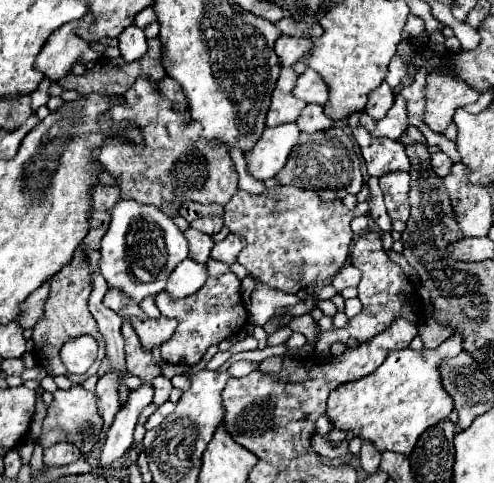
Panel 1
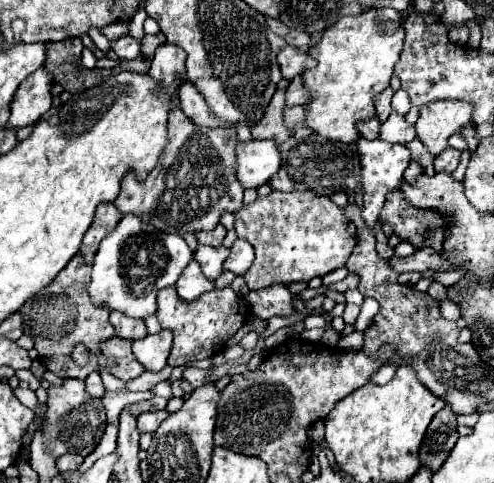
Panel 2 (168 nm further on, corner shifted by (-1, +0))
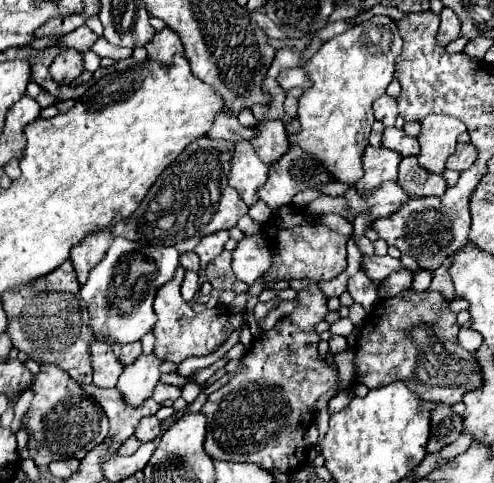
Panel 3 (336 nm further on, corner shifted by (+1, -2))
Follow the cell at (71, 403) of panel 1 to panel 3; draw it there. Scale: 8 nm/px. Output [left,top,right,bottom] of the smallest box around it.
[21,364,109,466]

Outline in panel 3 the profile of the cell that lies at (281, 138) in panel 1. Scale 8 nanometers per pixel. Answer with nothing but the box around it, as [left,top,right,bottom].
[229,142,267,206]

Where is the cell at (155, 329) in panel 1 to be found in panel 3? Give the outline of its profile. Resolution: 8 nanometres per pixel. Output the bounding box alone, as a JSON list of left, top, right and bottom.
[117,354,161,408]

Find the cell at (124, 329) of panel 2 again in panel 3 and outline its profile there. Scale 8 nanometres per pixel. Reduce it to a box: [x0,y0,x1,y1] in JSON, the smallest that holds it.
[113,342,141,366]

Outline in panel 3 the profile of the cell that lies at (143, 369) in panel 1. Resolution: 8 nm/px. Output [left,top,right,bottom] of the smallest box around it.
[89,340,123,388]

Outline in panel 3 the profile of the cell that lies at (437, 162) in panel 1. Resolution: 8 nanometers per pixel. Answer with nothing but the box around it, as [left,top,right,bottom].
[447,144,477,172]

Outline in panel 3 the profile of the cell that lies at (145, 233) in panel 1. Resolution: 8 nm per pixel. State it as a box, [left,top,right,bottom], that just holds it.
[81,236,179,346]

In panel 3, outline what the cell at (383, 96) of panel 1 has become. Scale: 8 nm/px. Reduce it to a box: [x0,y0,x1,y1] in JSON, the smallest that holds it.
[373,94,397,126]

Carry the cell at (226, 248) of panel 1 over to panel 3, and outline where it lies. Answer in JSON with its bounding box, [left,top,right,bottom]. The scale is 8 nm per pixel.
[233,234,271,286]

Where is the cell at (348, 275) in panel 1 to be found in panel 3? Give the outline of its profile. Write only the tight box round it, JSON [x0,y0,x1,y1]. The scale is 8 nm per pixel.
[347,270,379,312]

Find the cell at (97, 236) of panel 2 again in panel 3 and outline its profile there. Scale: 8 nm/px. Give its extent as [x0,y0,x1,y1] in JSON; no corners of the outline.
[69,230,113,286]

